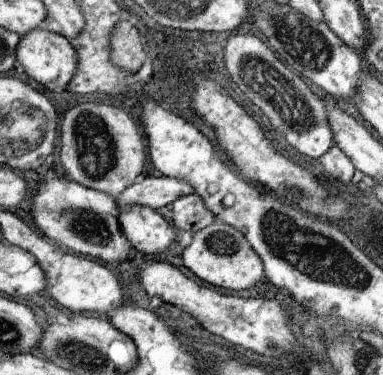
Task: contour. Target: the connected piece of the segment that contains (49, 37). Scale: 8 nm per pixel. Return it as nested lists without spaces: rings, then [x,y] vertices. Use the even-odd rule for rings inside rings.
[[[45,27],[37,28],[21,38],[18,52],[16,53],[25,74],[38,81],[51,91],[66,91],[73,78],[78,74],[78,53],[76,48],[68,41],[67,37],[46,30]]]

